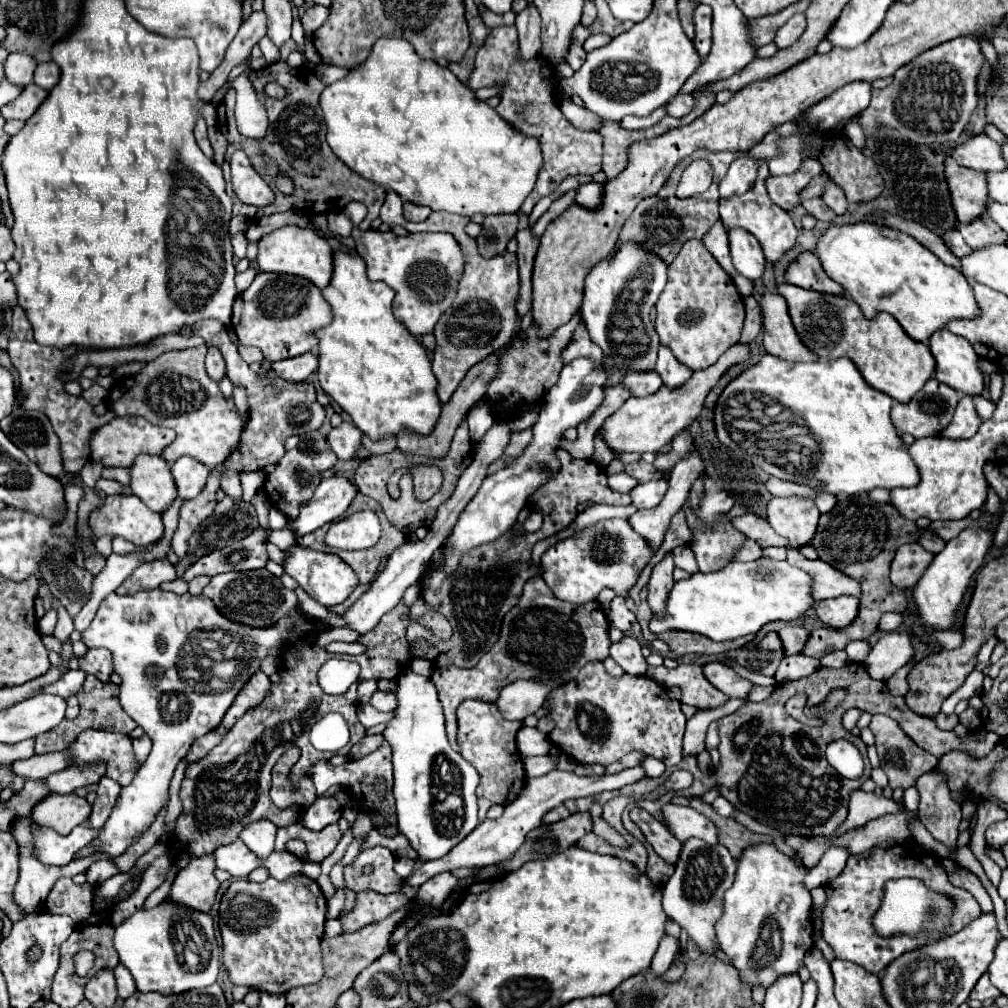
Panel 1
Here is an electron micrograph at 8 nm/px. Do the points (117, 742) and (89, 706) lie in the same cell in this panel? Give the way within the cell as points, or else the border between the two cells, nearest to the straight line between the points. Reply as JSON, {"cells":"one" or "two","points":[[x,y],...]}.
{"cells":"two","points":[[67,749],[78,738],[78,735],[80,735],[80,733],[83,733],[88,729],[112,729],[113,732],[129,734]]}

